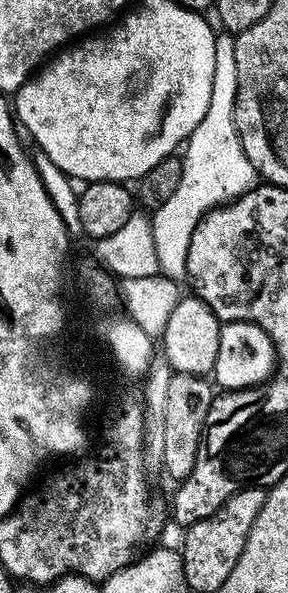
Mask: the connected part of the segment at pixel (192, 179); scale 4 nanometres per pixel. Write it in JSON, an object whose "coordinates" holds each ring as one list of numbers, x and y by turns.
{"coordinates":[[232,33,216,35,215,71,211,86,211,103,199,126,186,140,181,161,183,178,178,189,163,206,152,213,153,242,160,275,182,281,187,275,187,248,191,234,202,217,213,208,237,199,256,185,257,173,243,153,234,124,234,100,238,90,238,71,235,65,235,40]]}

